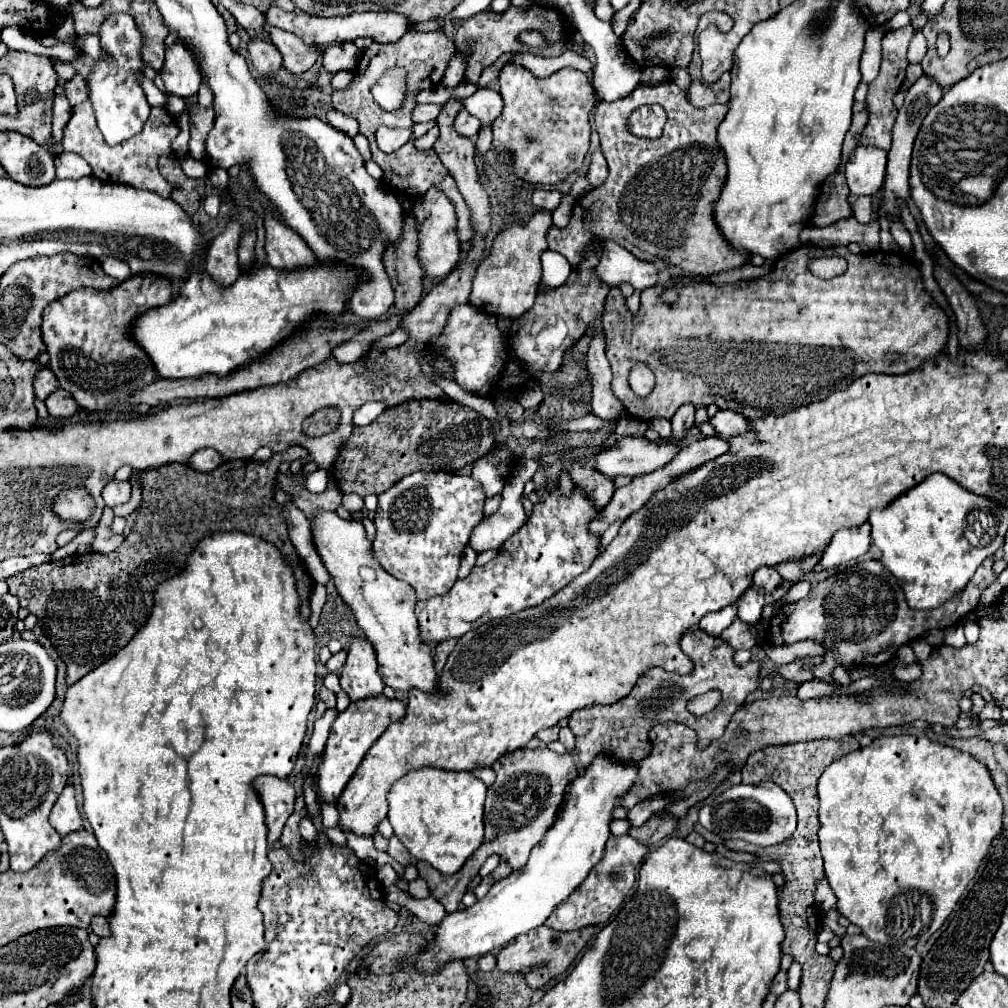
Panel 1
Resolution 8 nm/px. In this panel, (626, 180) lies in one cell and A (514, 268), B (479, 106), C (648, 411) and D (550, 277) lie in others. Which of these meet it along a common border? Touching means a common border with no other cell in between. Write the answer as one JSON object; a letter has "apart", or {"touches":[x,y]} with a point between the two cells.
{"A":{"touches":[546,238]},"B":"apart","C":{"touches":[695,276]},"D":{"touches":[562,255]}}

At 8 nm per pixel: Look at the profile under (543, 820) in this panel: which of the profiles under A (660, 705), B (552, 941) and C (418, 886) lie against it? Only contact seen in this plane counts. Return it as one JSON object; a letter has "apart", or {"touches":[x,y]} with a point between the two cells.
{"A":{"touches":[575,758]},"B":"apart","C":{"touches":[426,883]}}

